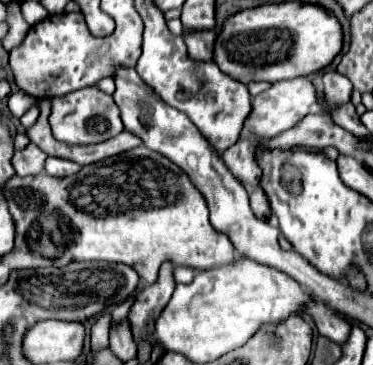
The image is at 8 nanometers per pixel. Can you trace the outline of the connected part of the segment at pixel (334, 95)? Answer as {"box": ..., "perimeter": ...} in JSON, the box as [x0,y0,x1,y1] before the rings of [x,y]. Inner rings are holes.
{"box":[323,70,351,106],"perimeter":[[[331,70],[323,76],[323,90],[325,90],[325,98],[331,106],[335,104],[343,104],[351,100],[351,82],[349,78],[345,78],[343,74],[339,74],[337,70]]]}

